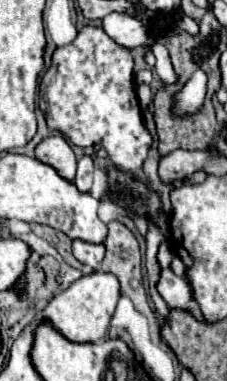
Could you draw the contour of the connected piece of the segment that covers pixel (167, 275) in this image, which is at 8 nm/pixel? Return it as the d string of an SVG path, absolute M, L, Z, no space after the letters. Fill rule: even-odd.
M164 242L164 246L160 246L160 254L158 254L158 262L162 266L162 274L160 274L160 282L158 282L158 290L160 290L160 296L168 302L170 308L174 310L184 310L188 314L192 314L198 322L206 324L204 316L202 316L202 310L194 298L194 290L192 286L176 276L172 270L170 270L170 260L172 260L172 248L168 246L168 242Z

